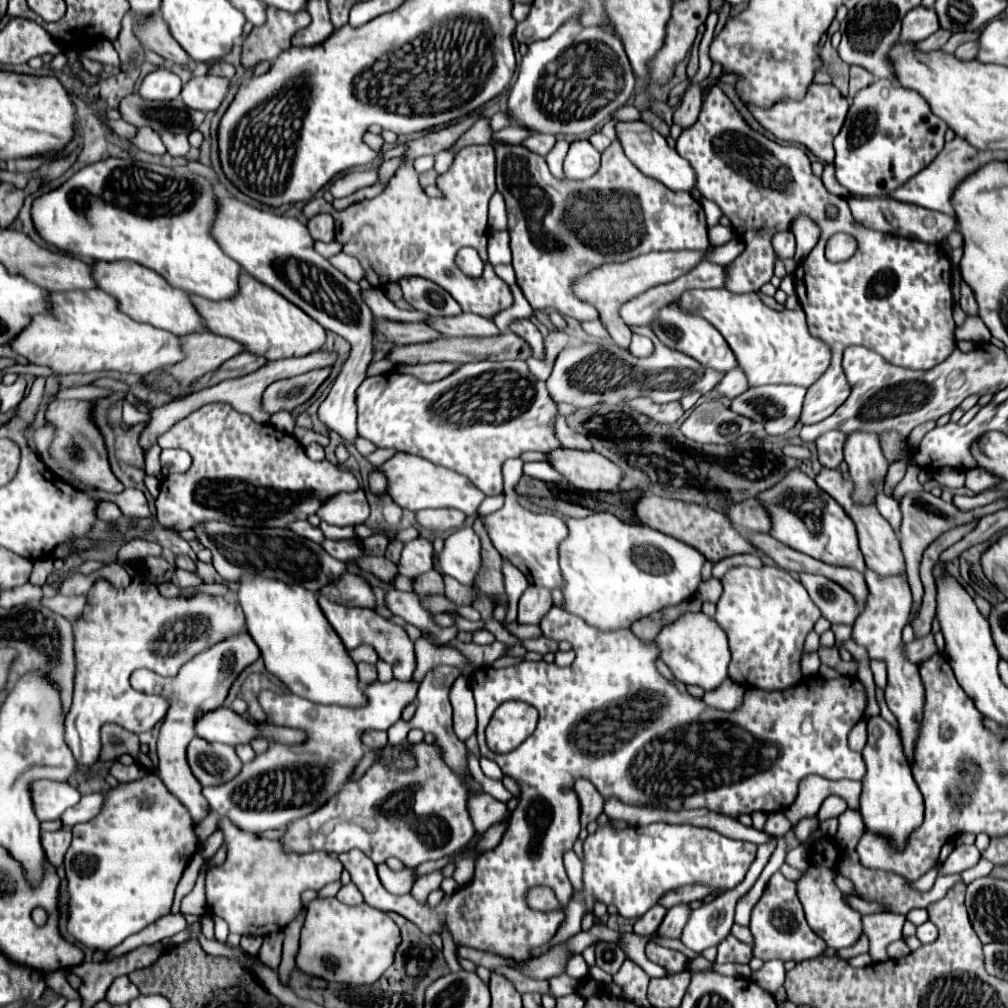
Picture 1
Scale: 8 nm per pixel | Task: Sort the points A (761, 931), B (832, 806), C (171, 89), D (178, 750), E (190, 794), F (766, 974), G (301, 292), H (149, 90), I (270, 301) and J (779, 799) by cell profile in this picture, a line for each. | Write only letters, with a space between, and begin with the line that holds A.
A
B
C H
D E
F
G
I
J

